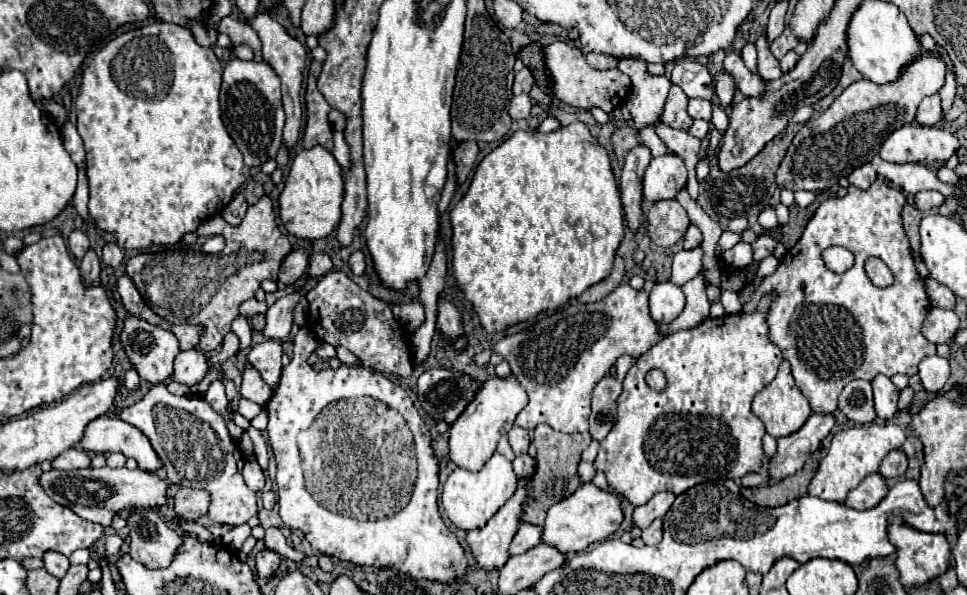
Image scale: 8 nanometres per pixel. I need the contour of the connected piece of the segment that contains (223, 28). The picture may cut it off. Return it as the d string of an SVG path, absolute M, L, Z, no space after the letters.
M227 16L219 22L219 32L227 34L233 42L233 46L239 46L239 44L249 44L253 50L255 50L255 60L263 62L263 56L261 56L261 44L259 44L259 38L257 34L253 32L253 28L245 22L245 20L235 20L233 16Z

